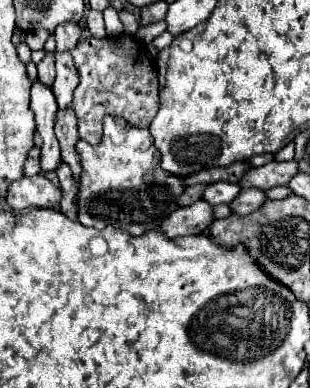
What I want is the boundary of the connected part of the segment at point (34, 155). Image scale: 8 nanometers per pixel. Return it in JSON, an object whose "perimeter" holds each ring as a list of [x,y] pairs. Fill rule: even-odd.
{"perimeter":[[[33,147],[33,149],[29,151],[27,161],[25,161],[25,167],[23,167],[23,173],[25,173],[27,177],[41,173],[41,169],[39,169],[39,147]]]}

